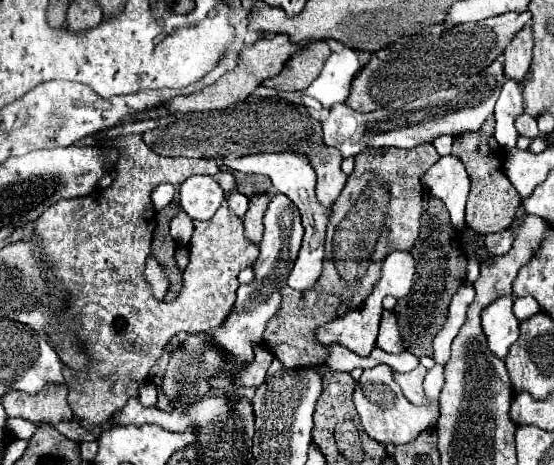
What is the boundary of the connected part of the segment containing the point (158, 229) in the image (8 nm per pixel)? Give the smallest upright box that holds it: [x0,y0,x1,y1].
[151,202,178,269]

